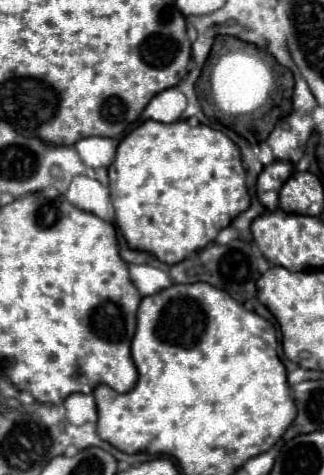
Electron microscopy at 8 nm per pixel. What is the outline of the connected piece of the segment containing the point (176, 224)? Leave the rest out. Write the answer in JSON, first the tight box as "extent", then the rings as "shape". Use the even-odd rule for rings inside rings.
{"extent":[108,121,250,265],"shape":[[[144,121],[130,131],[118,145],[116,159],[108,167],[110,195],[116,213],[116,225],[130,249],[156,255],[162,263],[176,265],[196,249],[212,243],[220,229],[228,227],[236,215],[248,209],[250,195],[246,189],[246,171],[242,167],[240,149],[224,133],[206,125],[190,125],[188,121],[158,123]]]}

